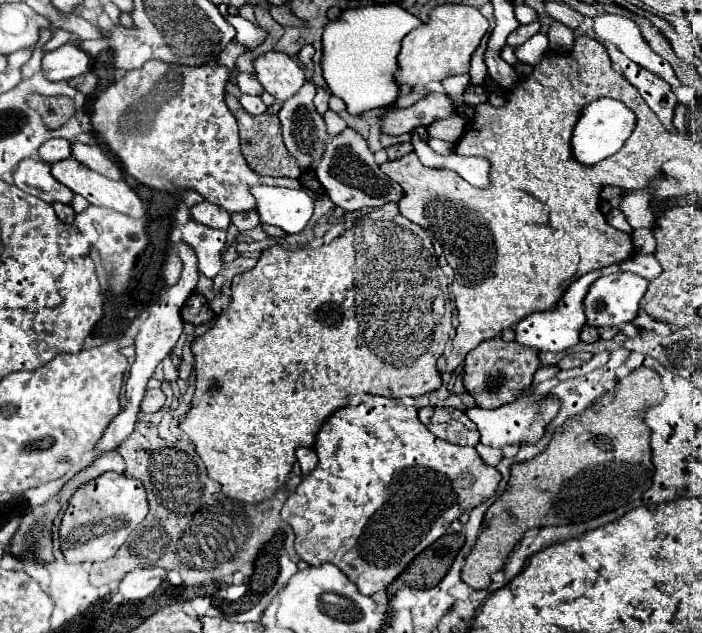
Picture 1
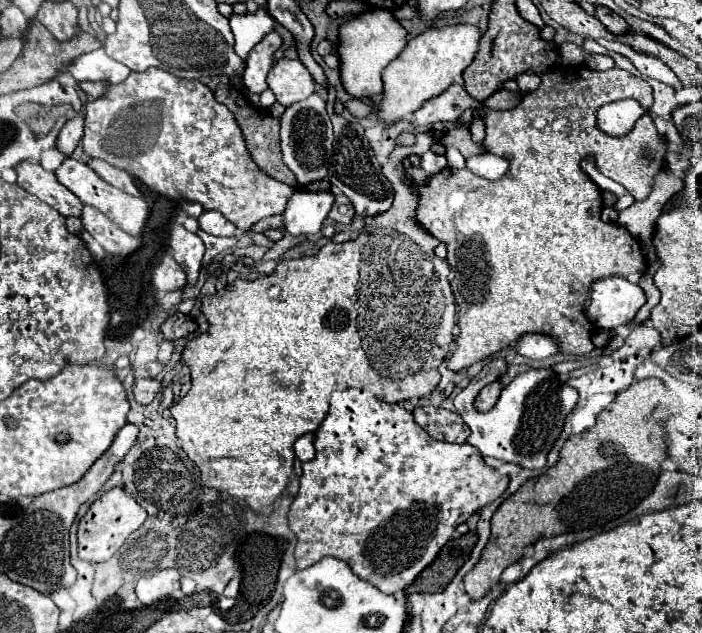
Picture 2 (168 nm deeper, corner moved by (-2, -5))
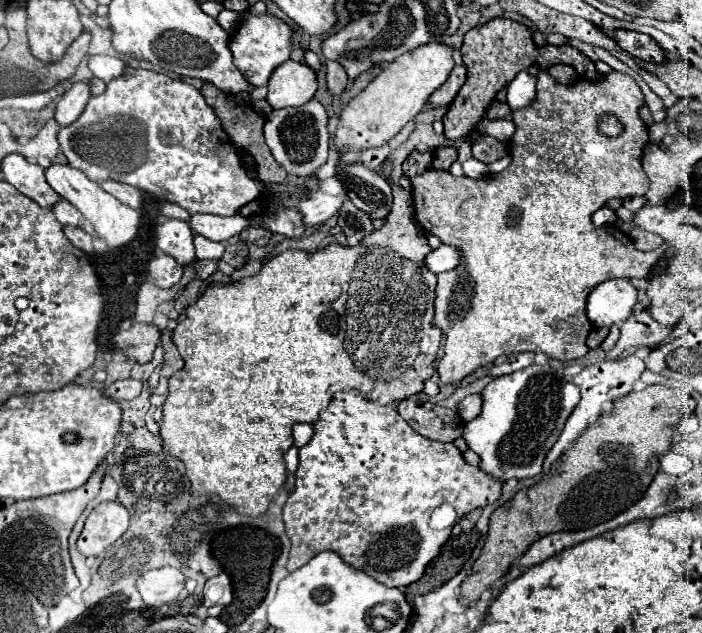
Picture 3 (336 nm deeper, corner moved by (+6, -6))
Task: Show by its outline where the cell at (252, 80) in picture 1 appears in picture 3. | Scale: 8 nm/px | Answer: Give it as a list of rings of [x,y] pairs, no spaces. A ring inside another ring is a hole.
[[[264,12],[264,14],[246,14],[242,16],[240,24],[236,26],[234,34],[230,36],[230,50],[234,56],[234,66],[246,76],[252,86],[266,86],[274,68],[280,66],[284,60],[290,60],[292,52],[292,26],[280,20],[278,16]]]

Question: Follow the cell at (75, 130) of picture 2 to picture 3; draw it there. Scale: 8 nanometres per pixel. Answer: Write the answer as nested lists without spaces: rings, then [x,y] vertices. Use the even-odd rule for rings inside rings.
[[[90,78],[74,82],[72,88],[68,92],[64,92],[64,96],[58,100],[56,122],[60,126],[72,124],[84,112],[88,98],[90,98]]]

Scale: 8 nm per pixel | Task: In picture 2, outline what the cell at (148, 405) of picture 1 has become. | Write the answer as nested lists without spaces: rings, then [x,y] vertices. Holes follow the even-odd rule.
[[[136,379],[134,381],[134,397],[140,405],[152,403],[160,389],[162,389],[162,385],[156,379]]]

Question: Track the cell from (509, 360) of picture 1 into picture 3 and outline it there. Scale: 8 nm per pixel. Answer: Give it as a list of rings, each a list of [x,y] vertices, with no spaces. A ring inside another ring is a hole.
[[[470,394],[470,396],[466,396],[458,404],[458,414],[460,414],[460,418],[464,422],[474,420],[480,414],[480,410],[482,410],[482,398],[480,398],[480,394]]]

